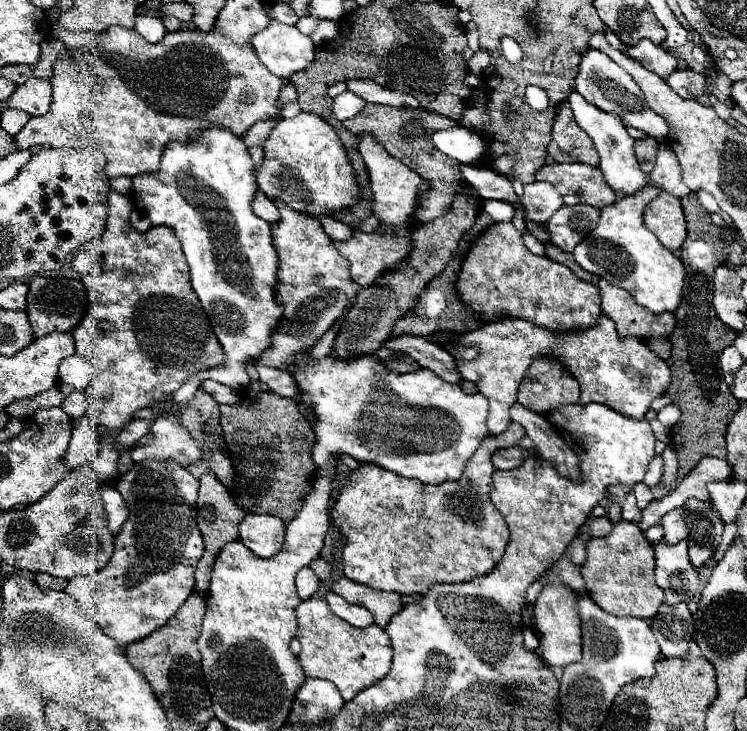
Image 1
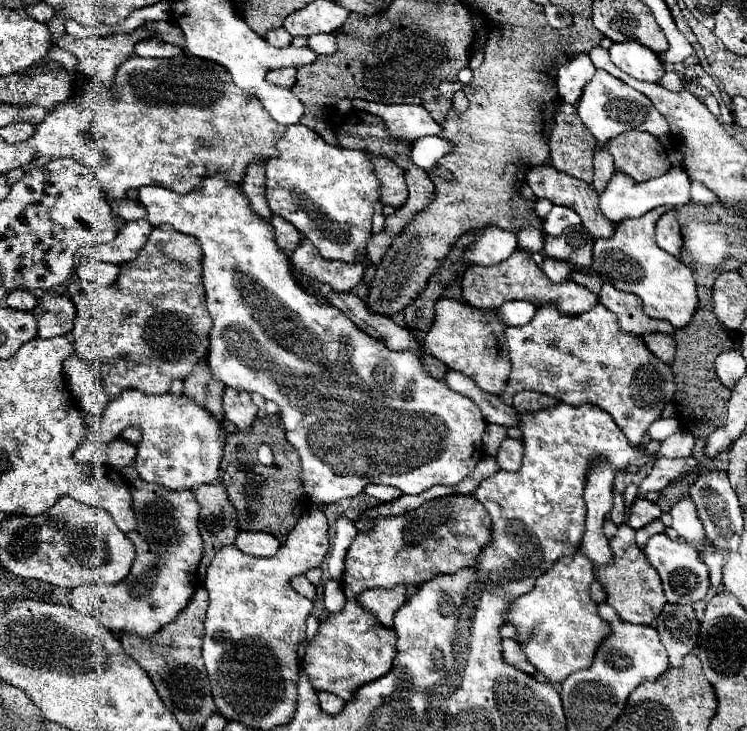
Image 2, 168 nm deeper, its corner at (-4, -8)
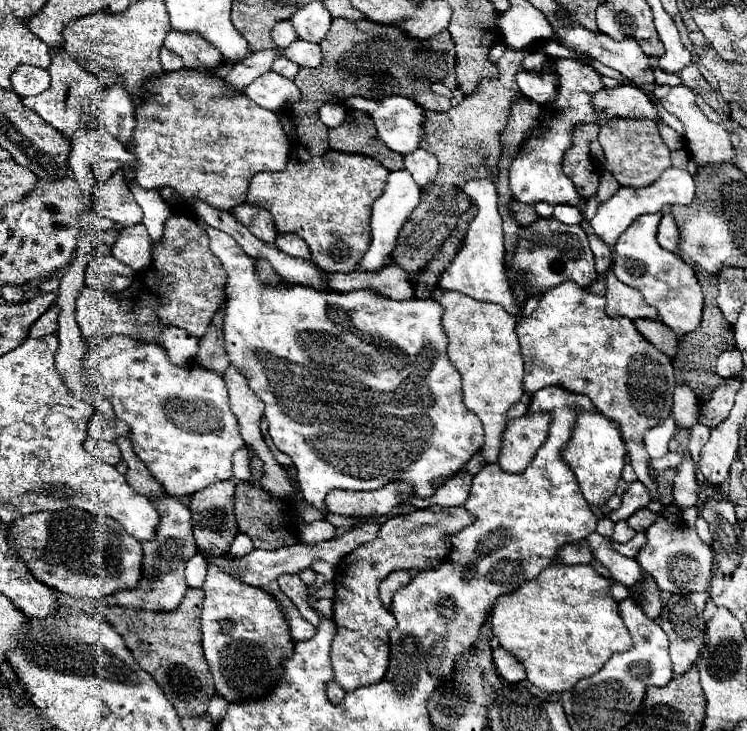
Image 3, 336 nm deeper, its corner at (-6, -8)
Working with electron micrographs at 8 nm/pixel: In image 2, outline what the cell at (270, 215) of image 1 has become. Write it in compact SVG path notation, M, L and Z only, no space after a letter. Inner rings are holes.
M273 215L271 217L271 225L275 227L275 233L277 233L277 243L287 249L287 251L293 251L299 243L299 233L297 229L293 229L293 225L289 225L289 221Z

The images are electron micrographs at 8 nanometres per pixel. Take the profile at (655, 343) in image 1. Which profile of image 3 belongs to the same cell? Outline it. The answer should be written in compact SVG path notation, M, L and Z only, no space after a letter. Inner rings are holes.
M635 319L633 323L635 323L637 331L649 343L653 343L659 351L663 351L667 357L673 357L677 353L677 341L679 339L667 325L663 325L657 319Z

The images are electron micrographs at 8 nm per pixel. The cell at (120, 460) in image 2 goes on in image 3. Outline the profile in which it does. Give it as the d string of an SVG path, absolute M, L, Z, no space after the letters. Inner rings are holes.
M107 441L105 443L99 443L91 453L97 459L101 459L101 461L105 461L109 465L117 465L121 461L121 451L119 451L119 447L115 443L107 443Z

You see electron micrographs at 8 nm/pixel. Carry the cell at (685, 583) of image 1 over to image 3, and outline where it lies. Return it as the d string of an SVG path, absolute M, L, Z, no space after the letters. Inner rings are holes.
M659 515L653 525L645 531L647 543L639 549L635 561L639 567L655 579L657 587L667 593L695 593L703 591L709 581L711 565L713 565L713 551L707 543L703 543L695 531L695 527L673 523Z

